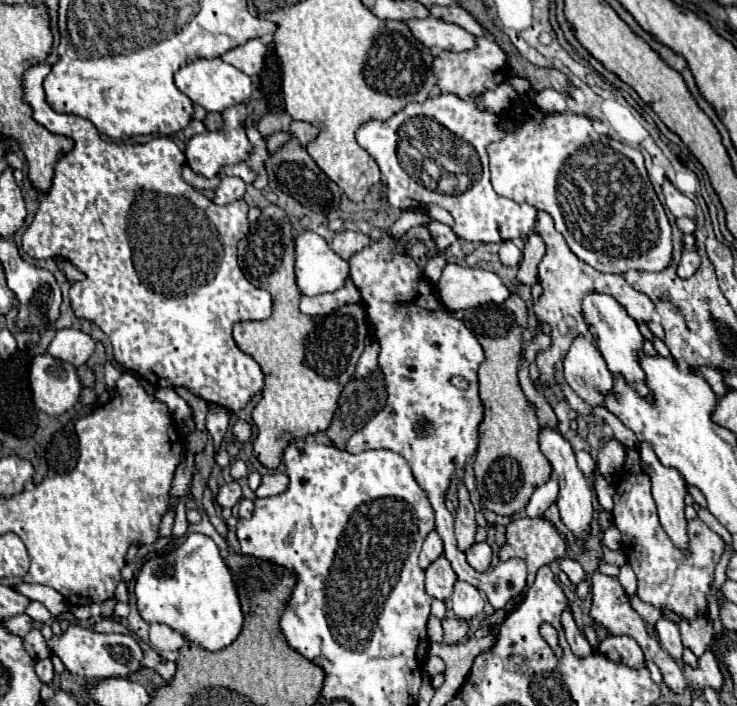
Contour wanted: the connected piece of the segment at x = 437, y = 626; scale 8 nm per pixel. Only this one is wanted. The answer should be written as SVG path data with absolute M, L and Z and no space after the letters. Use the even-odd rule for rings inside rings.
M435 616L429 618L429 622L427 622L427 632L429 632L429 640L431 640L431 642L443 642L441 620L437 620Z

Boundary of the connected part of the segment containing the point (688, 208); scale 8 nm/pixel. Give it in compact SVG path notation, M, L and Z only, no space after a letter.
M671 182L663 184L663 194L665 194L665 204L667 208L677 216L677 218L695 218L695 204L691 198L681 194Z

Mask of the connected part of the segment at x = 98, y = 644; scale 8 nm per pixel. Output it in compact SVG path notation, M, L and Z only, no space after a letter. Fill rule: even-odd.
M77 624L69 626L63 632L63 636L53 636L51 640L47 640L47 644L51 652L63 660L65 668L71 674L85 676L85 678L113 678L113 676L125 678L137 672L143 660L143 650L131 634L99 634L99 632L81 628Z

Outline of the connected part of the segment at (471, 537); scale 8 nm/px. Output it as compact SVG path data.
M461 484L459 486L459 508L457 508L457 516L455 516L455 538L457 538L457 548L461 552L469 550L475 544L475 508L469 502L469 492L467 488Z

